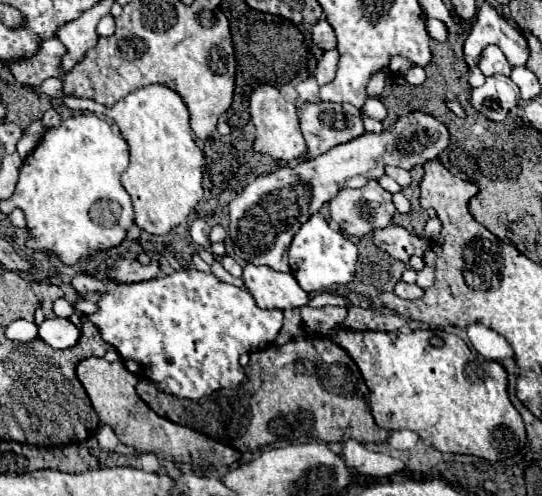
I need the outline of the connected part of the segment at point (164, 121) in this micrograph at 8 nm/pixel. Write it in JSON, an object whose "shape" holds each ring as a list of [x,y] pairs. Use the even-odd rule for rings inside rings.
{"shape":[[[151,84],[147,88],[143,86],[127,94],[125,98],[121,98],[113,108],[107,110],[107,116],[113,118],[113,122],[119,126],[123,138],[129,144],[131,164],[123,172],[121,182],[133,200],[135,224],[149,234],[171,232],[175,226],[187,220],[195,204],[203,198],[201,180],[203,180],[203,170],[205,170],[205,158],[203,158],[201,148],[195,144],[195,136],[189,128],[189,110],[185,102],[181,100],[179,92],[175,92],[173,88],[165,84]]]}

